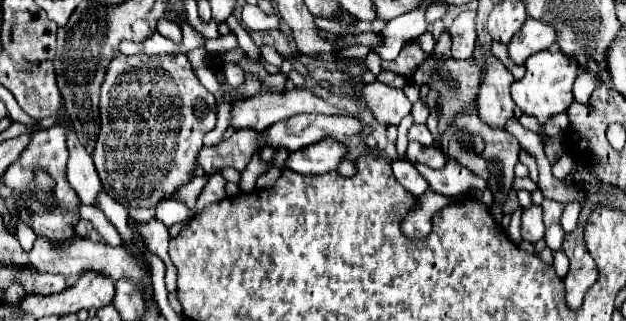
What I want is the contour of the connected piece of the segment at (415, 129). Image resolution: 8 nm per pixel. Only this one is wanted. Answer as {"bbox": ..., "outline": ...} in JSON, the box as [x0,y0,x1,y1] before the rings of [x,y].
{"bbox":[408,123,434,145],"outline":[[[414,123],[414,125],[410,127],[408,139],[410,139],[410,141],[418,141],[418,143],[422,143],[422,145],[432,145],[432,141],[434,141],[430,129],[428,129],[426,125],[418,125],[418,123]]]}

